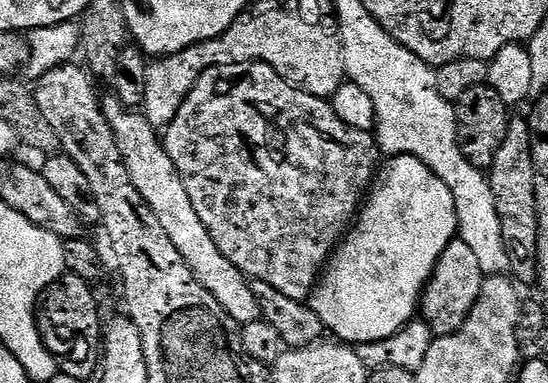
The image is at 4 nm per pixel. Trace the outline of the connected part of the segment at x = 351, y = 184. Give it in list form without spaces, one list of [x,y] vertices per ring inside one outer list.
[[[246,62],[245,64],[229,64],[209,68],[199,81],[197,92],[189,95],[185,104],[181,104],[181,112],[167,126],[162,135],[163,147],[169,152],[169,160],[177,164],[177,172],[185,184],[185,192],[189,192],[189,200],[193,200],[193,209],[201,216],[201,224],[209,228],[209,236],[213,236],[213,244],[221,248],[221,252],[248,279],[265,280],[265,284],[273,284],[277,292],[289,296],[298,302],[307,302],[315,283],[321,277],[321,271],[326,267],[336,246],[343,241],[345,231],[354,223],[372,185],[381,162],[381,151],[378,141],[368,131],[349,128],[337,112],[333,112],[330,101],[318,98],[309,92],[291,86],[271,66],[264,62]]]

